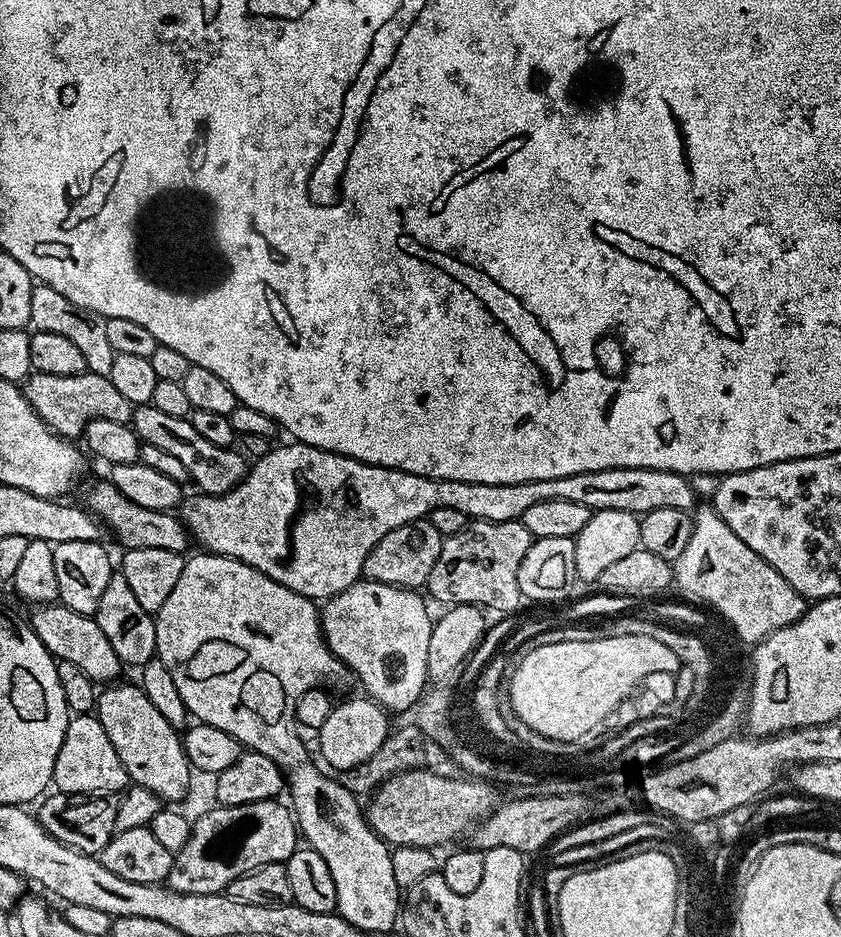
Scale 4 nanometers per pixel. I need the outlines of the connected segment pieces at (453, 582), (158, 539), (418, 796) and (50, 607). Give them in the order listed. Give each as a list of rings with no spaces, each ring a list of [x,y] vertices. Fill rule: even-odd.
[[[521,520],[465,523],[458,534],[444,537],[442,550],[438,550],[438,562],[434,562],[434,570],[430,570],[427,595],[432,595],[440,606],[465,604],[489,613],[519,613],[522,597],[518,586],[518,566],[522,566],[522,558],[526,558],[526,550],[530,550],[533,539]]]
[[[107,478],[96,480],[84,492],[83,507],[96,515],[96,519],[104,525],[109,533],[116,535],[121,549],[137,548],[138,550],[170,550],[181,554],[189,551],[190,537],[179,515],[175,511],[146,510],[146,506],[137,506],[130,502]]]
[[[414,769],[408,772],[400,772],[396,776],[391,776],[379,788],[371,793],[369,804],[366,804],[366,815],[368,817],[368,825],[372,827],[377,836],[384,841],[385,844],[389,846],[406,845],[410,847],[422,847],[431,850],[439,850],[443,844],[455,845],[457,842],[455,840],[460,840],[464,835],[471,833],[473,830],[479,826],[491,813],[498,807],[498,799],[496,800],[496,791],[498,791],[497,785],[494,783],[489,783],[487,780],[477,780],[471,778],[461,778],[459,775],[448,777],[443,776],[440,770],[428,771],[426,769]]]
[[[59,602],[41,604],[33,607],[31,612],[30,623],[34,634],[38,634],[42,646],[46,646],[46,650],[51,656],[56,657],[57,660],[71,662],[73,666],[78,666],[78,670],[82,670],[82,674],[86,674],[86,678],[90,678],[92,683],[97,686],[107,685],[119,677],[116,675],[122,671],[122,665],[118,654],[114,654],[114,646],[110,646],[110,642],[106,642],[106,634],[102,634],[102,626],[98,626],[95,618],[78,614]]]

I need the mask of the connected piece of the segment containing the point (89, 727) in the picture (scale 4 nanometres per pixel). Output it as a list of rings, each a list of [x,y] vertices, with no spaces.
[[[76,714],[69,719],[62,750],[54,762],[52,784],[62,792],[122,792],[129,787],[126,766],[122,766],[118,750],[110,746],[110,738],[95,715]]]

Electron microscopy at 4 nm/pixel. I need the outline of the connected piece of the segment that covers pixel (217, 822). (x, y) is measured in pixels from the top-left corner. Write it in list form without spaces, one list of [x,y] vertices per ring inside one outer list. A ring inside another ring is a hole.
[[[279,799],[250,802],[242,806],[229,808],[217,806],[198,818],[192,824],[192,833],[188,835],[186,846],[175,853],[172,869],[166,881],[167,887],[182,894],[214,894],[224,892],[234,878],[267,864],[283,864],[288,861],[298,847],[298,825],[295,815],[287,803],[280,804]]]

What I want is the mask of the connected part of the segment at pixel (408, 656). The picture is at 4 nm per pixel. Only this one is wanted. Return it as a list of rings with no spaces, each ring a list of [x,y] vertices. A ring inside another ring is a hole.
[[[363,578],[351,584],[346,590],[342,590],[342,594],[333,596],[331,600],[323,605],[320,612],[320,628],[324,632],[324,640],[328,643],[328,648],[339,660],[346,666],[350,666],[350,670],[356,674],[356,679],[362,685],[369,697],[375,700],[381,708],[387,710],[389,713],[404,712],[407,708],[410,710],[417,707],[418,701],[426,691],[426,685],[429,683],[428,667],[426,666],[426,654],[430,654],[430,634],[432,633],[432,626],[434,623],[433,613],[428,613],[428,608],[424,605],[425,597],[419,591],[410,588],[395,588],[389,584],[382,582],[374,582],[373,580],[365,580]]]

